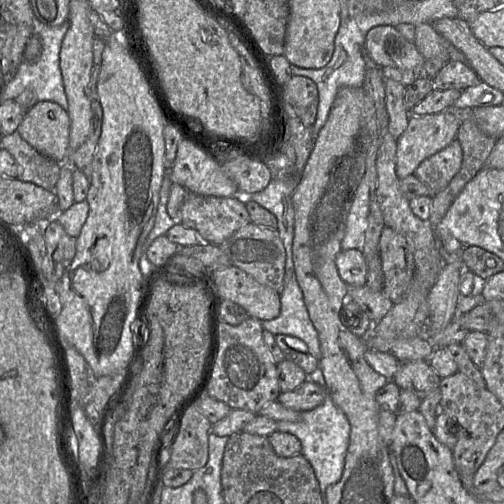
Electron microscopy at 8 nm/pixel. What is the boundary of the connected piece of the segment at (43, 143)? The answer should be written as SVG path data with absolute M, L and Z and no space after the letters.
M38 101L25 113L17 131L41 154L56 162L68 159L70 118L59 104Z

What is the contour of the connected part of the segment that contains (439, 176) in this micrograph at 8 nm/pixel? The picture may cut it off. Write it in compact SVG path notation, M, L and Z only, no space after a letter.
M457 139L436 154L425 159L414 175L429 189L429 196L445 189L459 172L463 159L462 147Z

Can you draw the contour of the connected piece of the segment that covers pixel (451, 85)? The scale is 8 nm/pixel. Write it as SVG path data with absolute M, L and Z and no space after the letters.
M449 61L433 78L433 86L437 90L462 91L479 82L479 76L469 64L460 61Z

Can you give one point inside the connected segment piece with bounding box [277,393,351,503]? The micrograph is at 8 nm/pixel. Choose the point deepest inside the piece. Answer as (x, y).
(324, 432)

